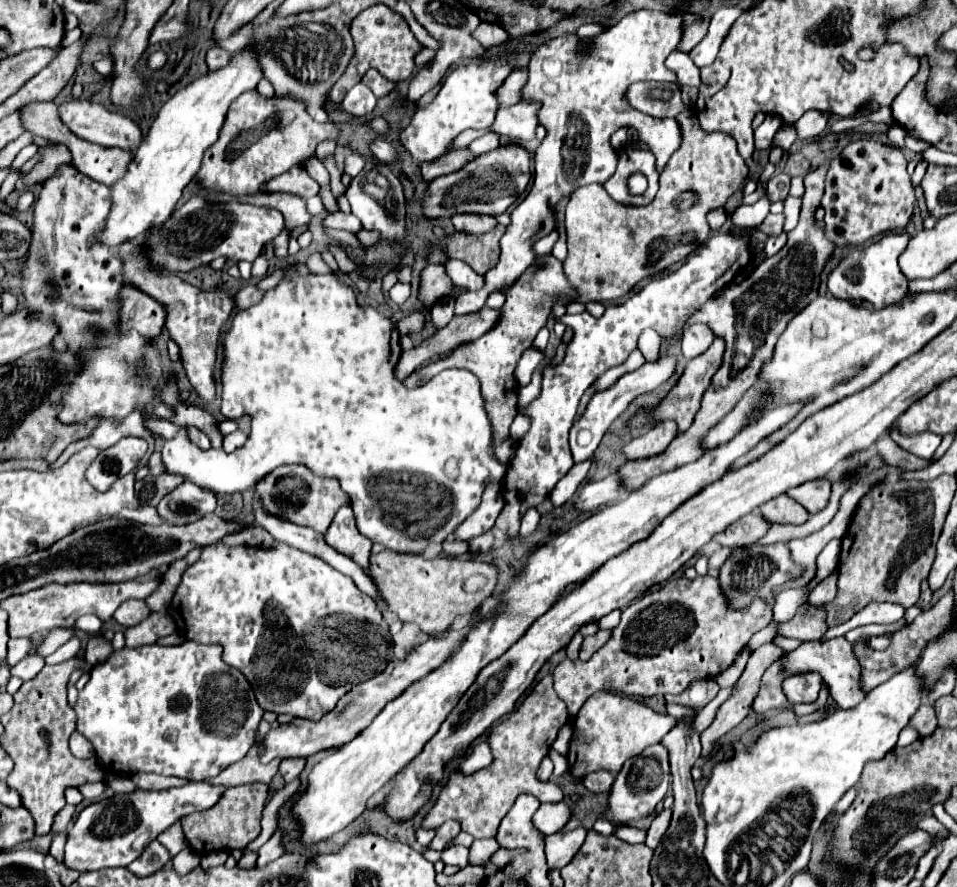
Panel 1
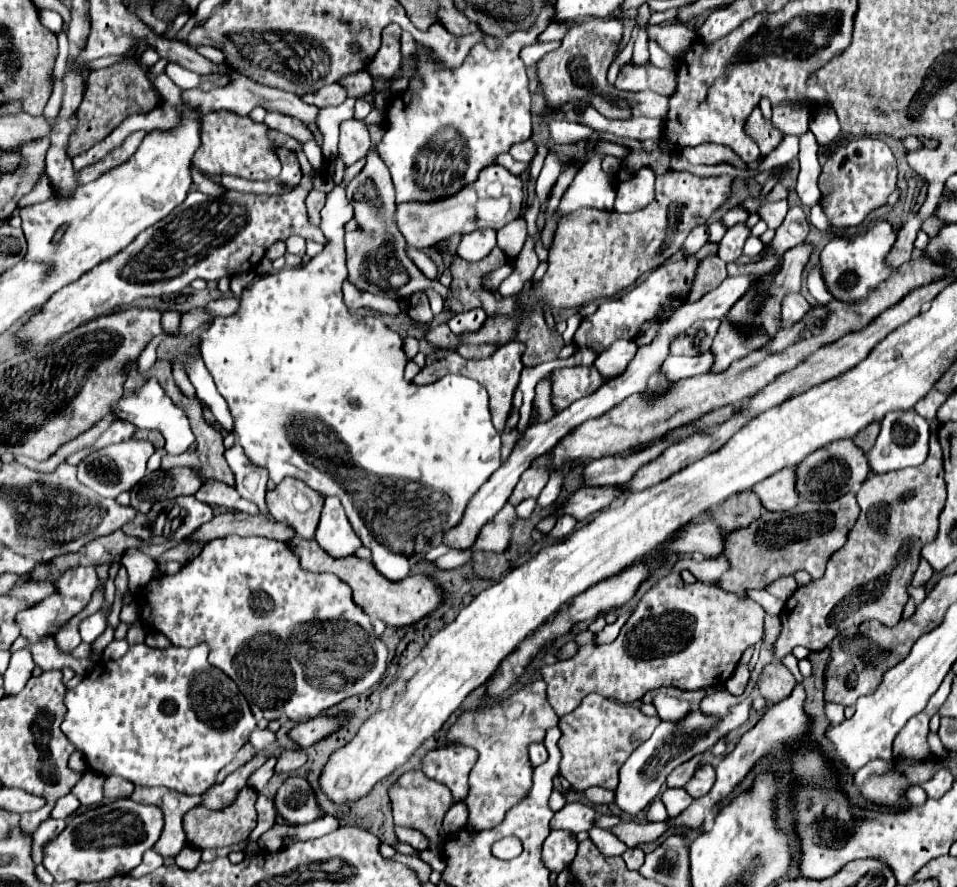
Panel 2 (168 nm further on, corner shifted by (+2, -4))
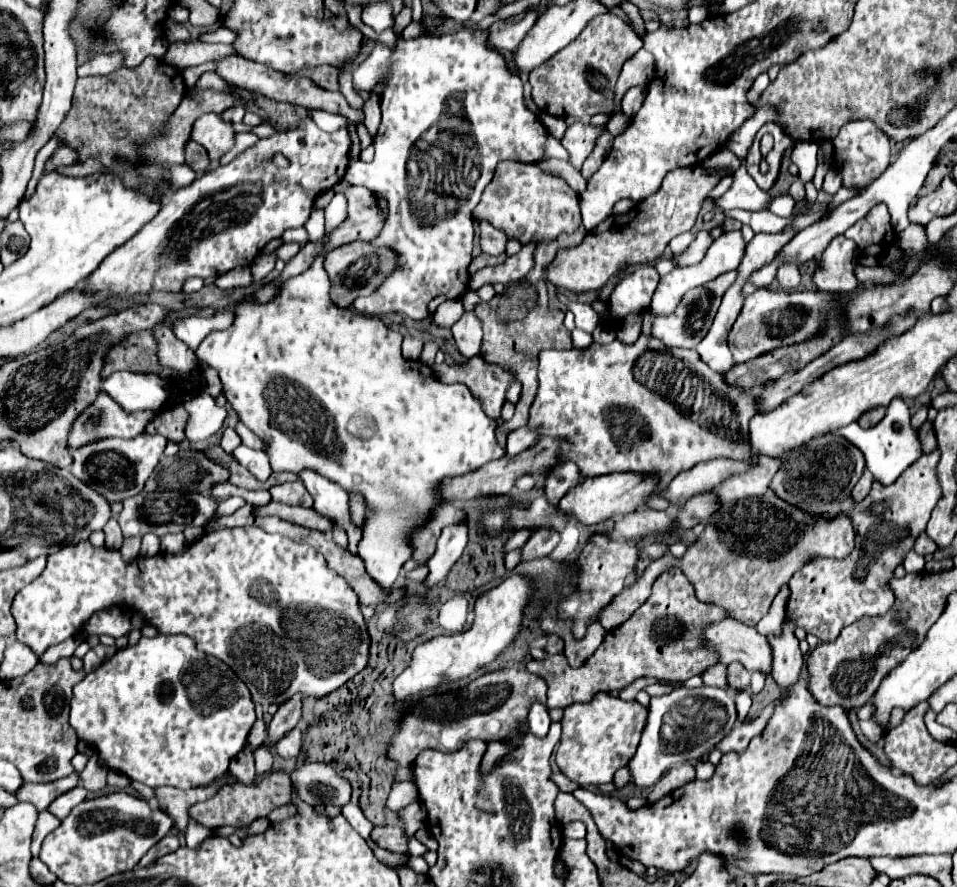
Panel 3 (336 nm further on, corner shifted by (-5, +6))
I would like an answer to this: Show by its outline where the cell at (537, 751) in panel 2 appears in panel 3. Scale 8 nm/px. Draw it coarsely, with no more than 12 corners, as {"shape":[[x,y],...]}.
{"shape":[[544,705],[530,709],[528,729],[534,737],[546,737],[550,715]]}

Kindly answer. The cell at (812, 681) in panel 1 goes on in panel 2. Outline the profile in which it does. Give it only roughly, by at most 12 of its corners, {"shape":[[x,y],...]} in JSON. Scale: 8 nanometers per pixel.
{"shape":[[781,663],[765,665],[757,689],[767,703],[793,691],[795,677]]}

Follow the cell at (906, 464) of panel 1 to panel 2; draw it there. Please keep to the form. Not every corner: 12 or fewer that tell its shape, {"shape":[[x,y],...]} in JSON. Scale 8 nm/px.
{"shape":[[869,423],[853,437],[863,453],[873,447],[879,423]]}

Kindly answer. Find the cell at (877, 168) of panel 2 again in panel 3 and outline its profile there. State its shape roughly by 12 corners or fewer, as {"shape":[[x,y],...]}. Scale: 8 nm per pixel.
{"shape":[[872,121],[834,137],[842,187],[866,191],[890,165],[890,141]]}

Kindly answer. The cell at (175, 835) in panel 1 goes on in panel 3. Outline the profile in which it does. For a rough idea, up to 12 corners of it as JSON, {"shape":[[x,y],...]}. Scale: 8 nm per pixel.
{"shape":[[224,779],[194,789],[158,787],[154,797],[184,833],[188,809],[214,797]]}

